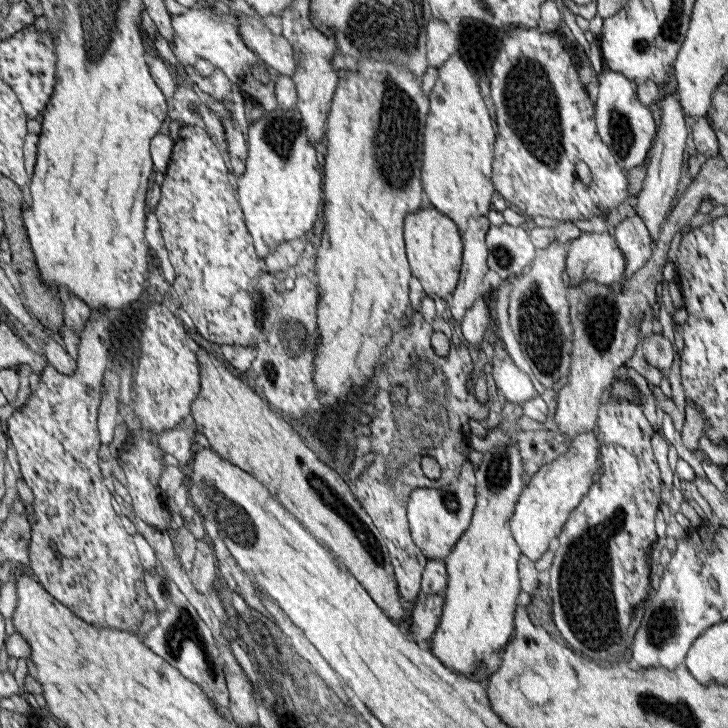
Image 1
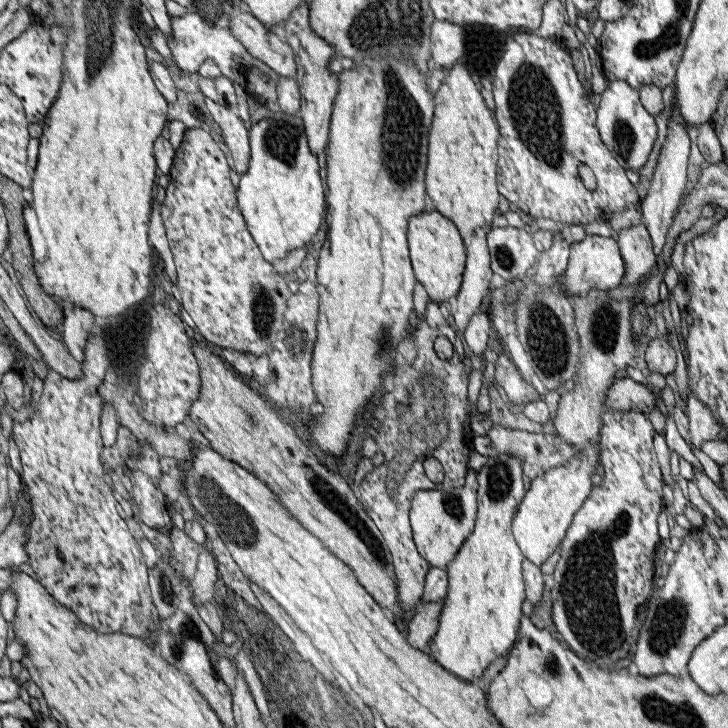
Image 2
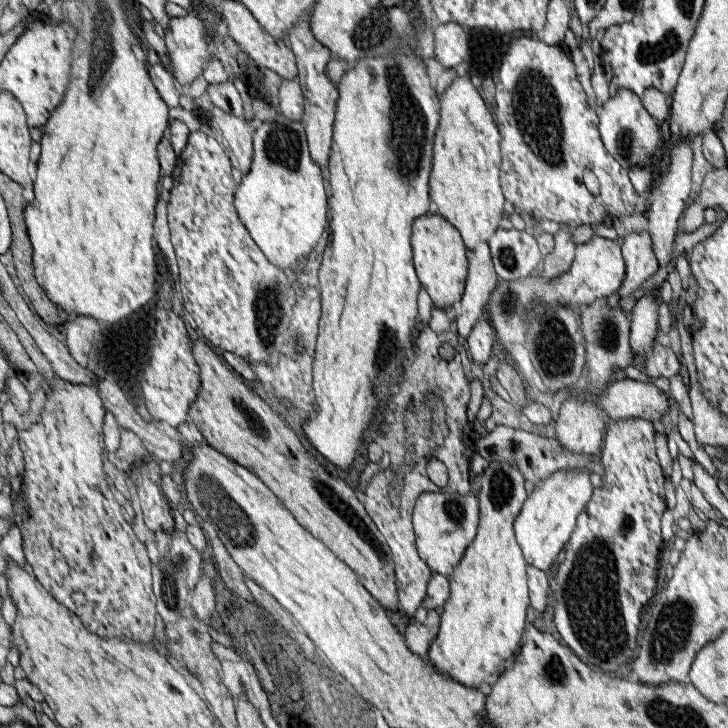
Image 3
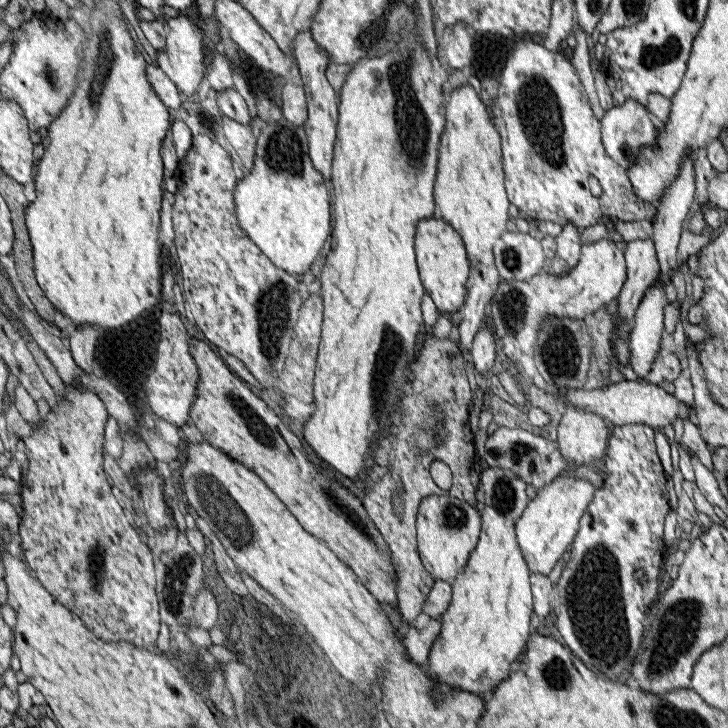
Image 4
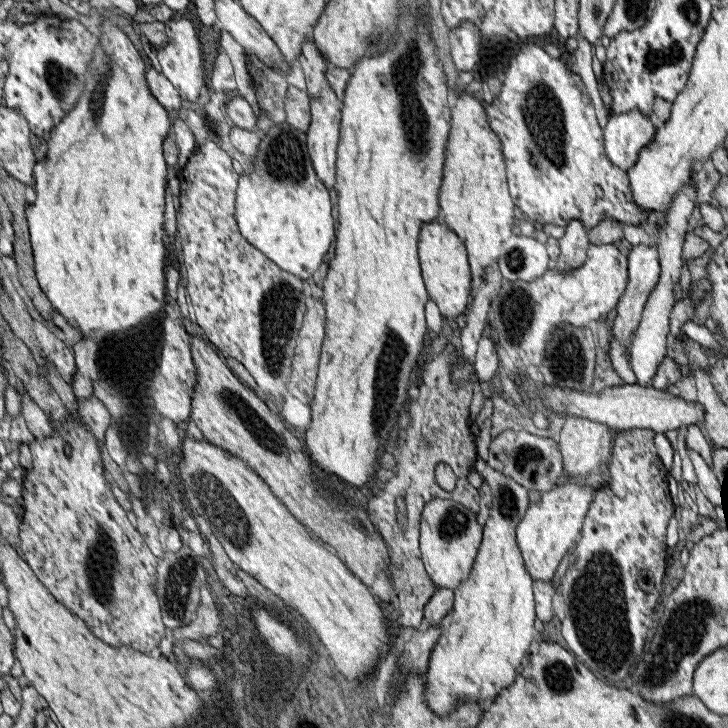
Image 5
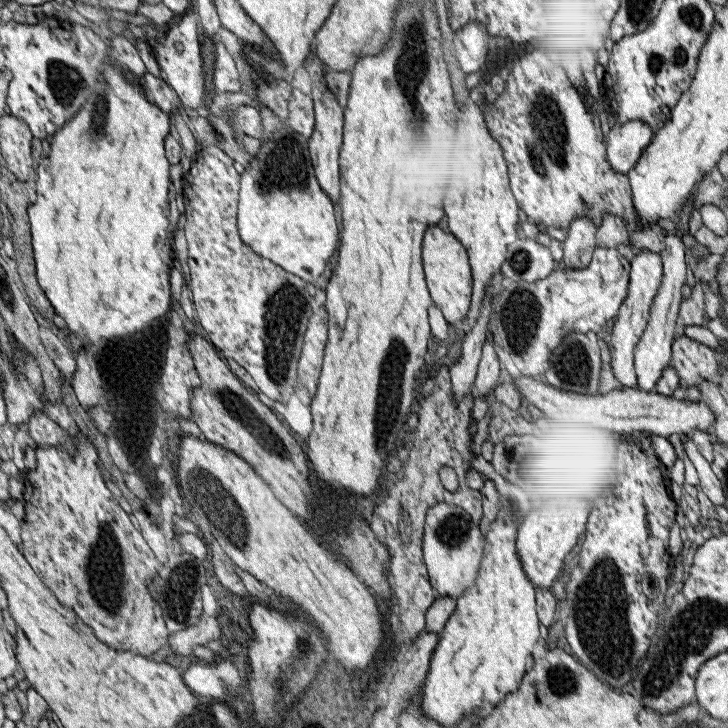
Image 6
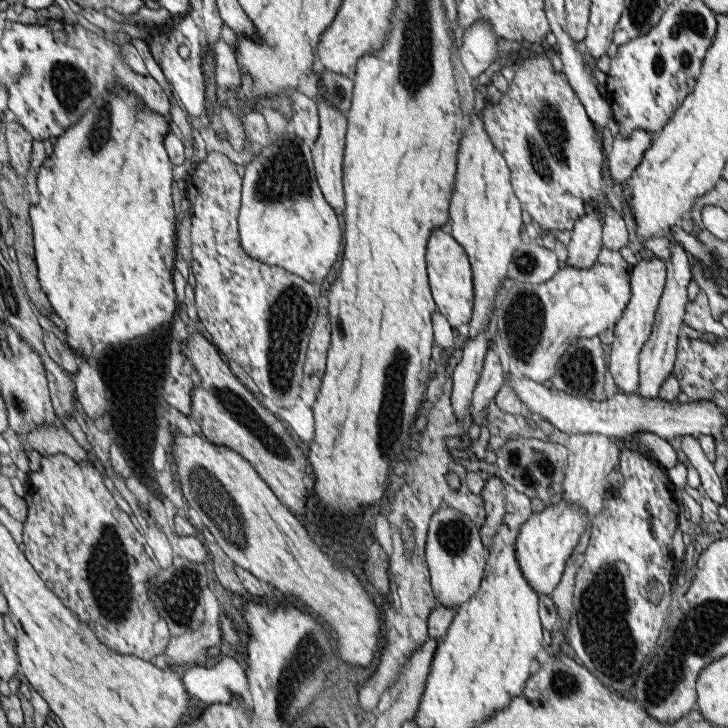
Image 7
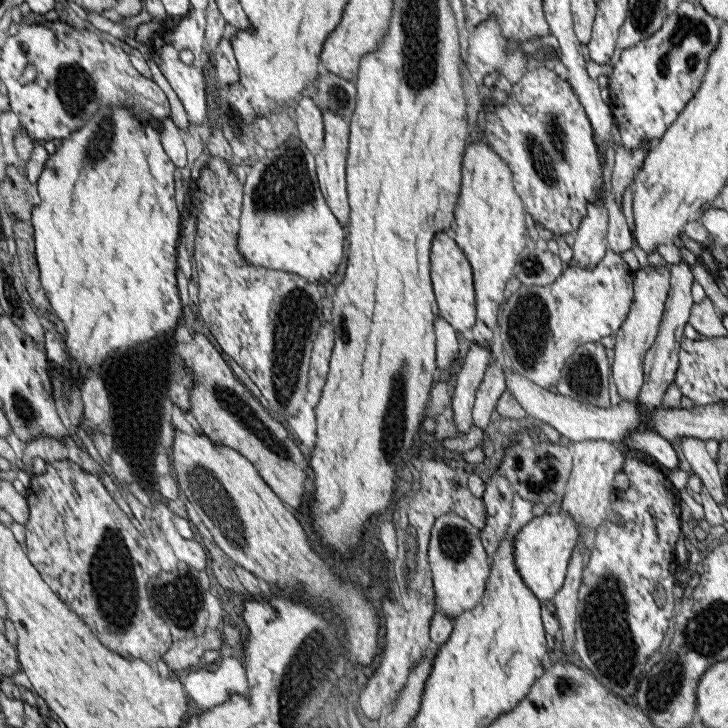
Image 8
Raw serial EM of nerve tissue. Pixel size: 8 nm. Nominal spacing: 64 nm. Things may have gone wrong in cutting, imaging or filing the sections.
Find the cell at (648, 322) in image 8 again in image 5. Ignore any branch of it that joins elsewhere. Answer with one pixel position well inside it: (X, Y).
(644, 266)

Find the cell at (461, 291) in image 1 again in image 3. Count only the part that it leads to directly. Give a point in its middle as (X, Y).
(483, 278)

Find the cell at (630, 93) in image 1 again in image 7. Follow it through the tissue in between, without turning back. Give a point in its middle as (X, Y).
(626, 153)

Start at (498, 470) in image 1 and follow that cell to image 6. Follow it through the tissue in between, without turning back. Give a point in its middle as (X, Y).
(485, 649)

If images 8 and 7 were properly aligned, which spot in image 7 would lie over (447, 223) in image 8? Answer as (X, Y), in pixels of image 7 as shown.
(447, 223)

